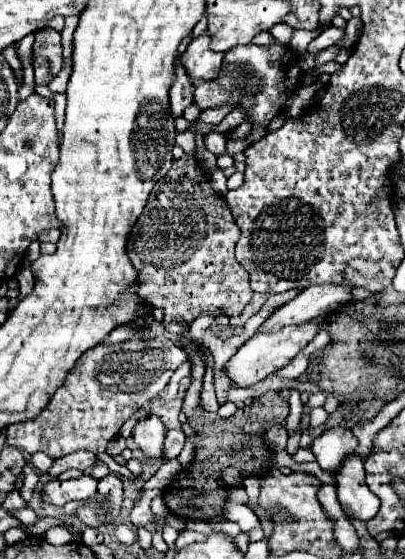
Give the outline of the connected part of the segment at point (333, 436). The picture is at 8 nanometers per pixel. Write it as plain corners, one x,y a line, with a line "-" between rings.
333,427
313,441
311,451
323,471
337,473
341,469
343,461
347,457
355,455
357,445
359,445
359,441
349,429

